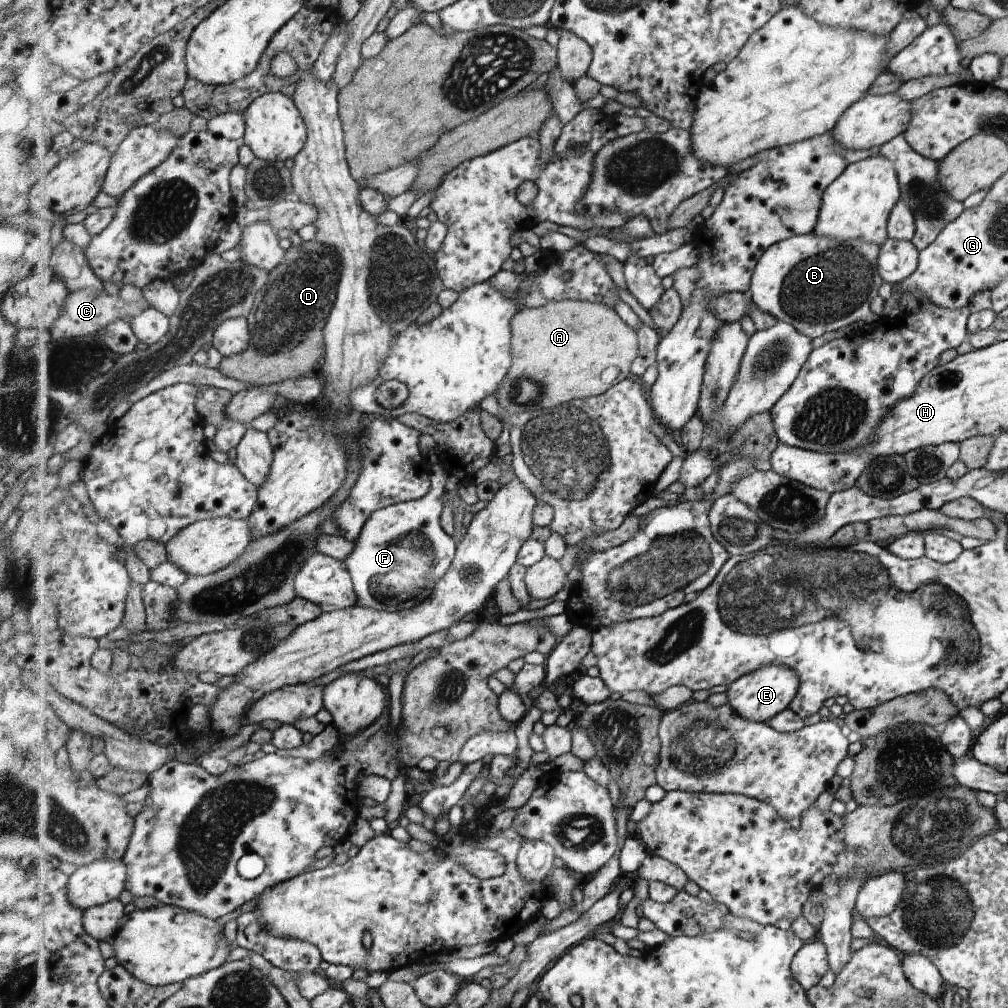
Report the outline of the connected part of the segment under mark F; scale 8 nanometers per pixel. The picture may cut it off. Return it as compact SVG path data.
M435 463L429 494L416 501L376 510L369 517L353 552L343 561L356 592L355 606L394 613L408 605L420 605L432 597L437 583L456 558L456 544L450 534L445 534L440 521L448 474L443 464Z

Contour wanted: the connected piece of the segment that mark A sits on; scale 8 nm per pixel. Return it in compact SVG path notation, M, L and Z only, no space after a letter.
M567 299L547 303L545 307L524 308L516 312L511 319L512 328L512 367L508 375L501 382L497 389L496 396L499 404L511 414L533 411L534 409L554 409L562 404L571 402L575 399L586 399L589 397L599 396L607 392L611 387L619 384L622 380L633 377L632 364L637 360L640 353L640 340L637 330L633 330L627 322L621 320L621 316L610 306L601 303L592 303L591 301L580 301L577 299Z

